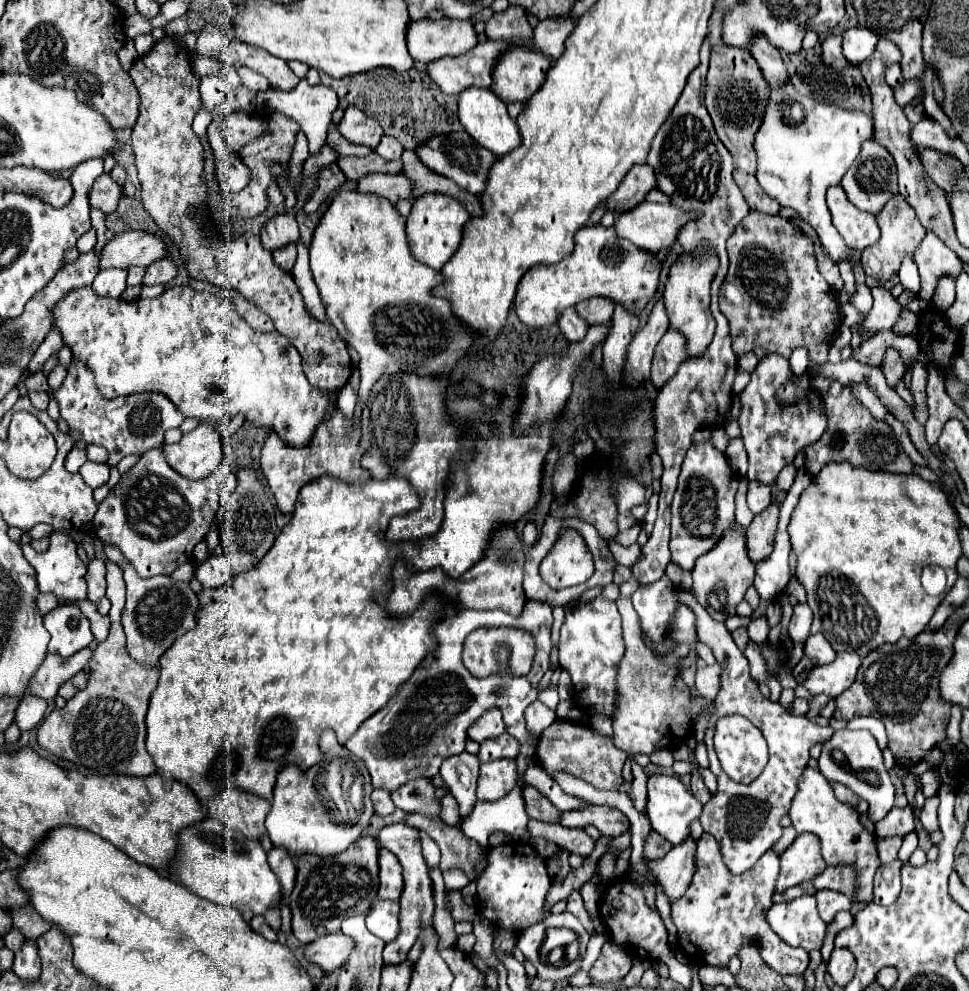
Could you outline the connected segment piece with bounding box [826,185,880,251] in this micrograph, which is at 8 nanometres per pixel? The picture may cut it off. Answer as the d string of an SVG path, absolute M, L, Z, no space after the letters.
M840 185L828 187L826 203L832 213L832 223L836 225L838 233L844 237L848 247L864 251L866 247L872 247L880 239L876 219L870 213L860 213L860 209L856 209L848 201Z

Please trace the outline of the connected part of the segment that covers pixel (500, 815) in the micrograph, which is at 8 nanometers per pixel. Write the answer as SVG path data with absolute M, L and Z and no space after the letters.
M519 754L516 758L518 783L506 797L492 803L476 803L472 817L468 821L460 821L460 829L464 835L472 837L485 848L488 847L488 835L494 831L504 831L514 839L526 839L526 823L528 813L524 811L522 801L522 785L524 773L528 767L529 756Z

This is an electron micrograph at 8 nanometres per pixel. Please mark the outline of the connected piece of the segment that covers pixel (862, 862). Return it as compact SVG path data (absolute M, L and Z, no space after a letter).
M806 767L800 781L798 781L798 793L792 801L790 809L792 825L798 833L814 833L822 843L822 857L826 865L850 865L856 871L856 893L854 899L862 905L868 905L872 901L872 877L876 869L880 867L878 851L876 851L876 837L874 833L866 831L860 823L860 815L850 807L848 803L840 803L830 783L822 777L820 771Z

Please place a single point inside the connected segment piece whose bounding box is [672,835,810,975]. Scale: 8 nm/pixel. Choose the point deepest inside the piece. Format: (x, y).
(719, 910)

